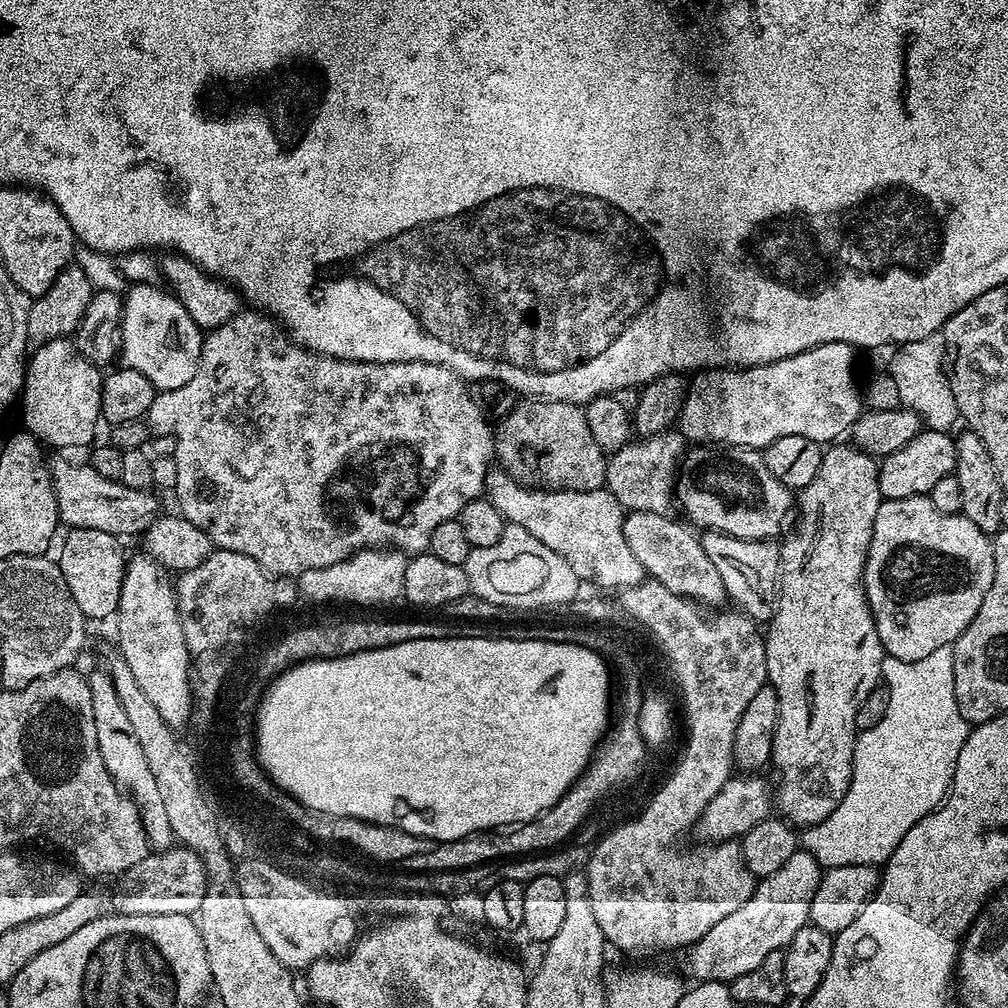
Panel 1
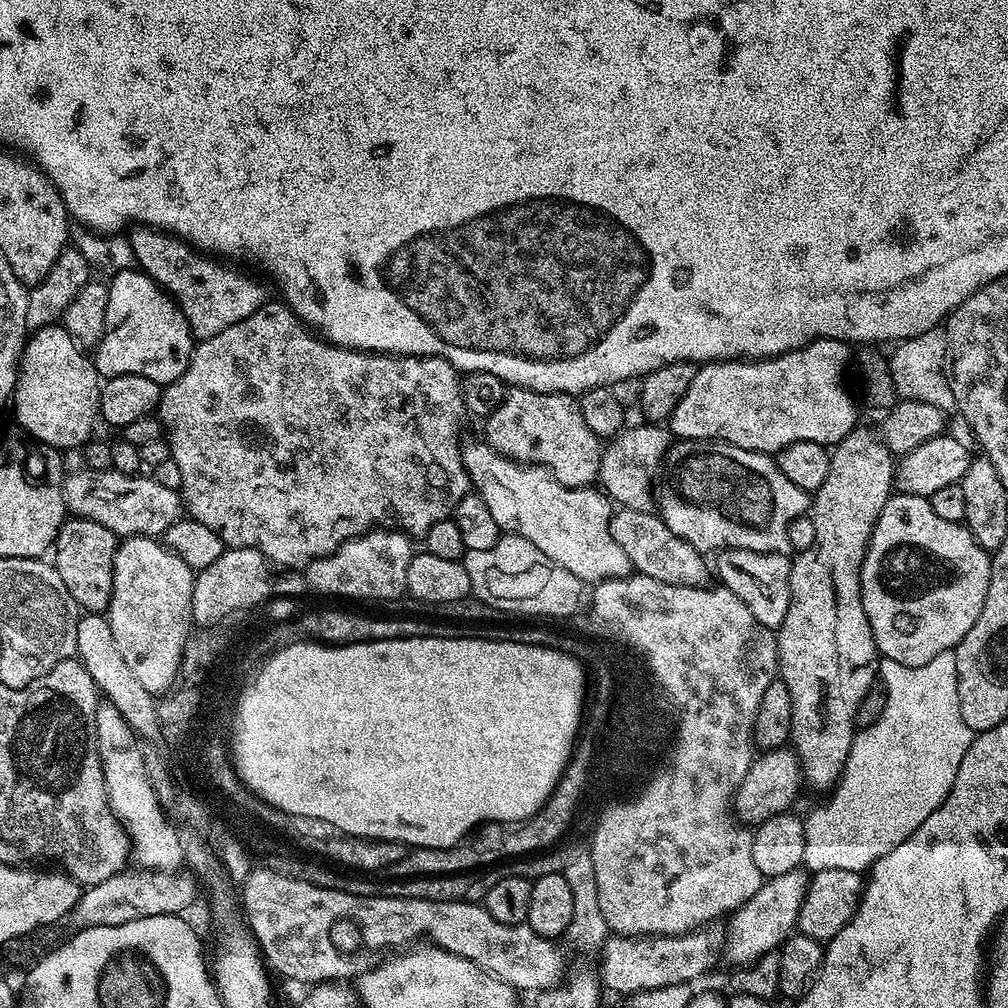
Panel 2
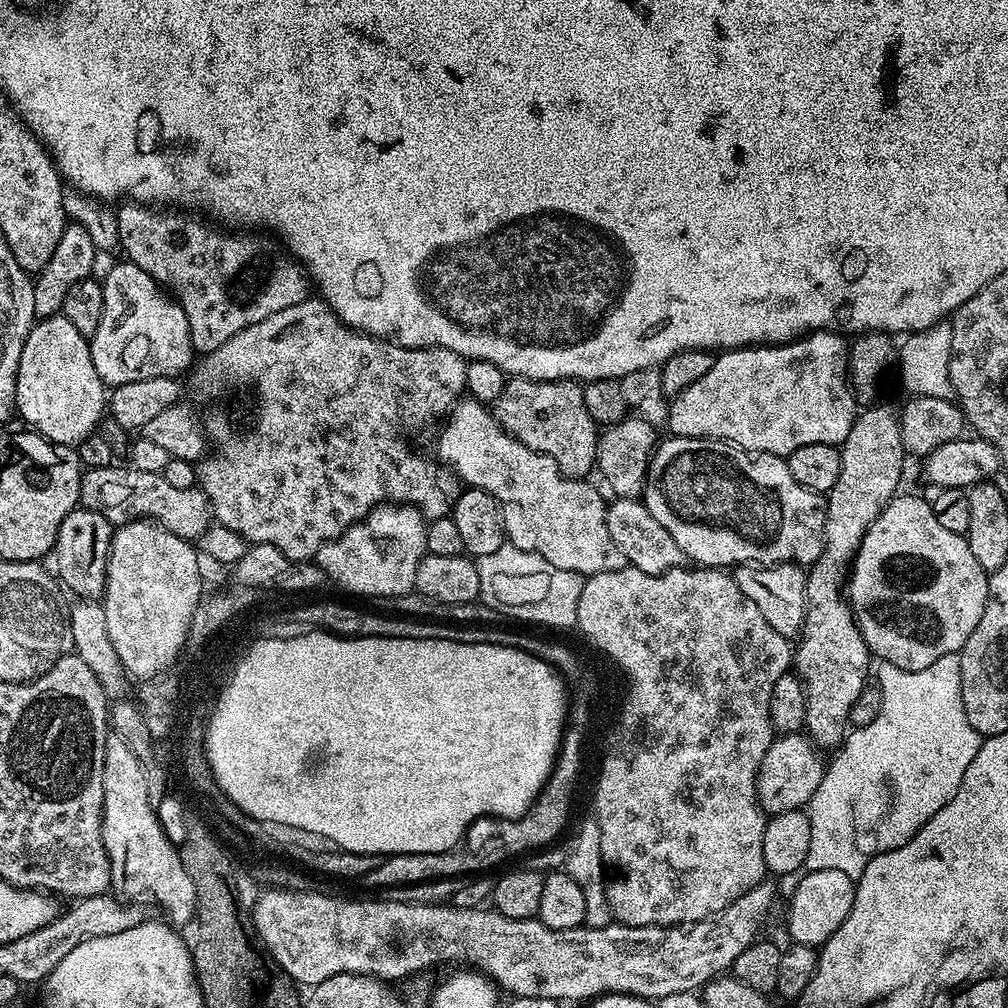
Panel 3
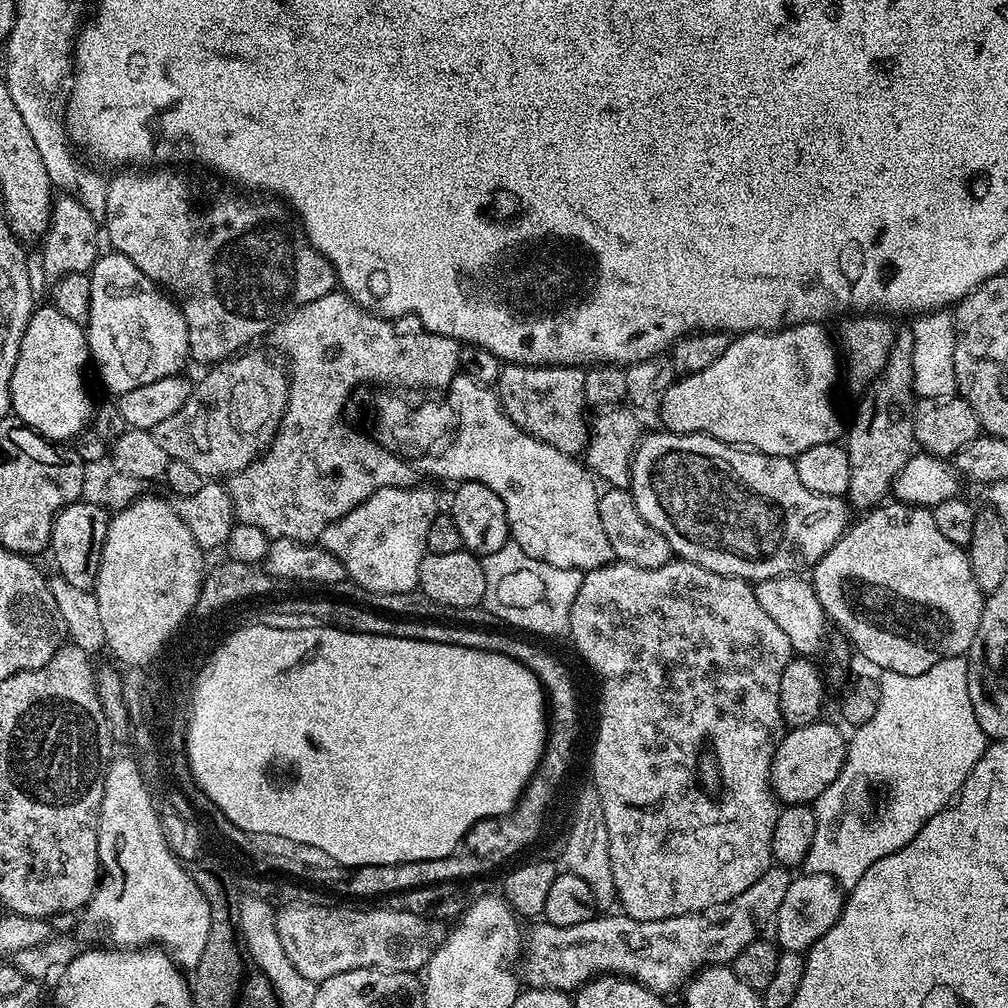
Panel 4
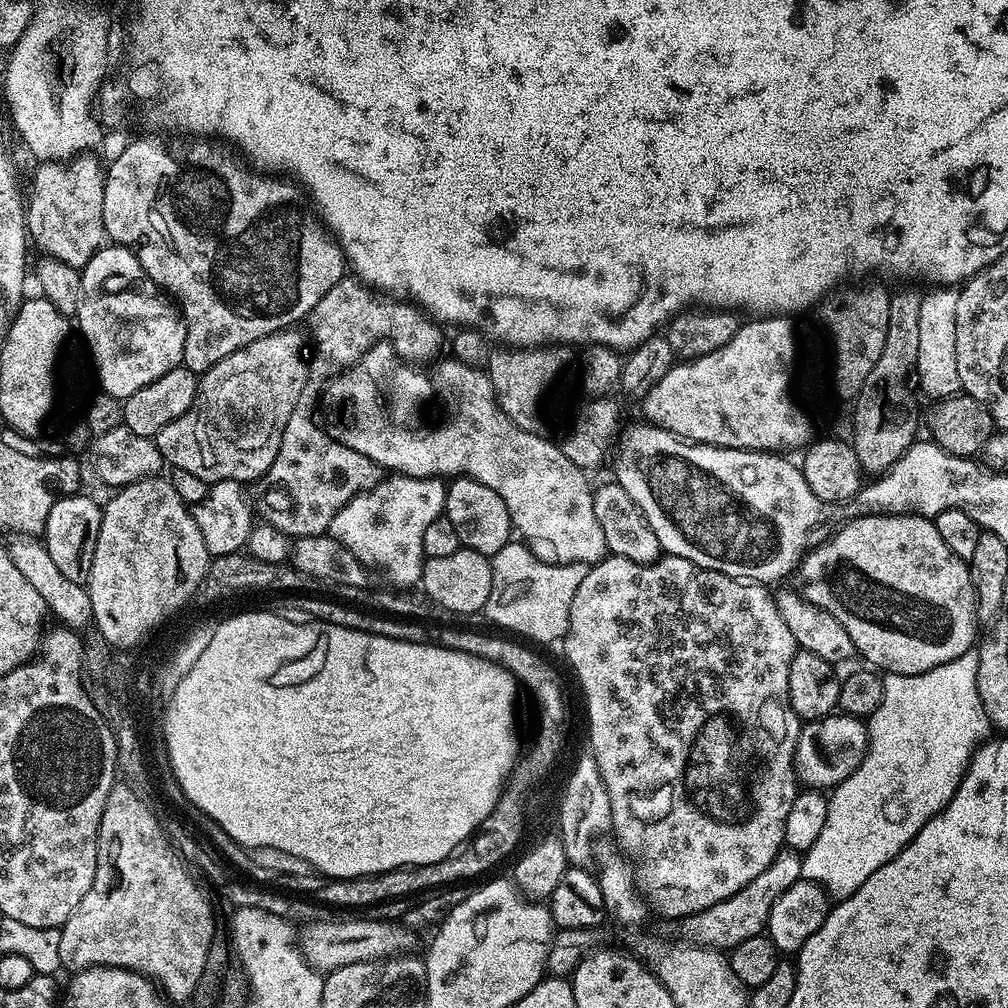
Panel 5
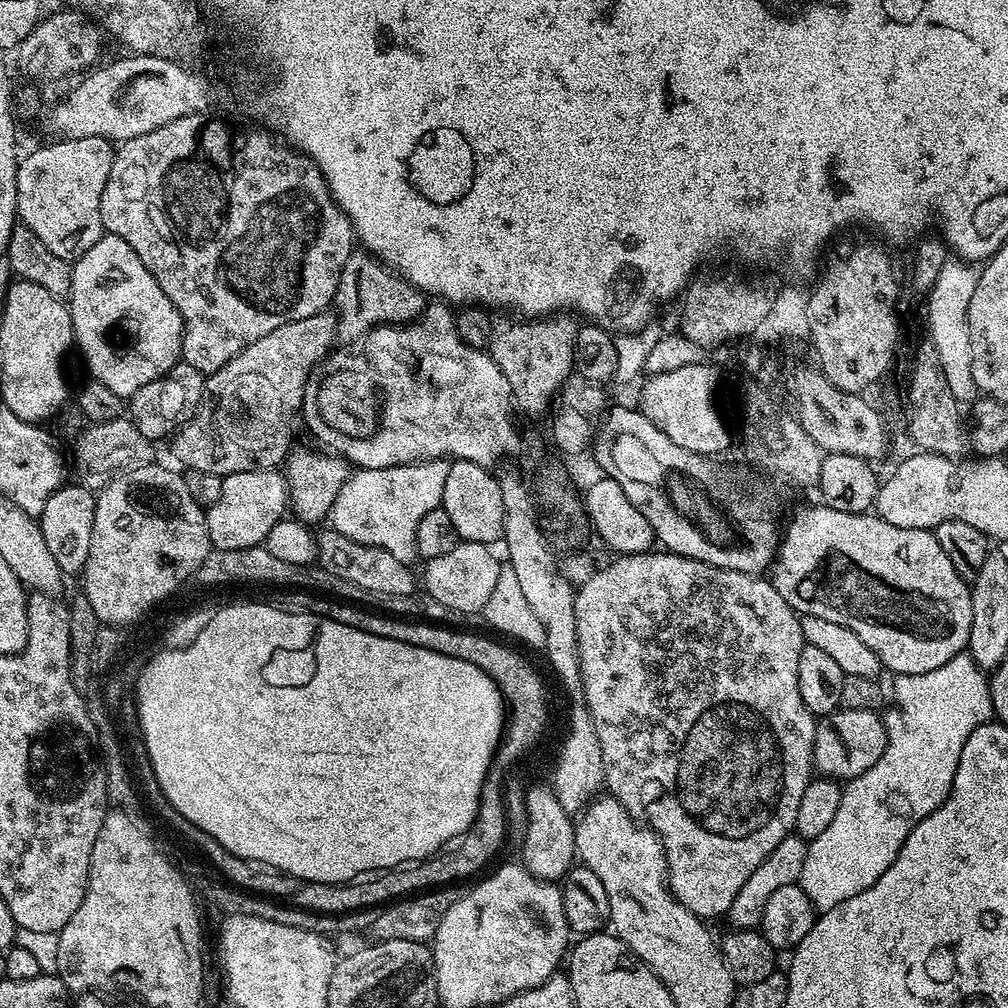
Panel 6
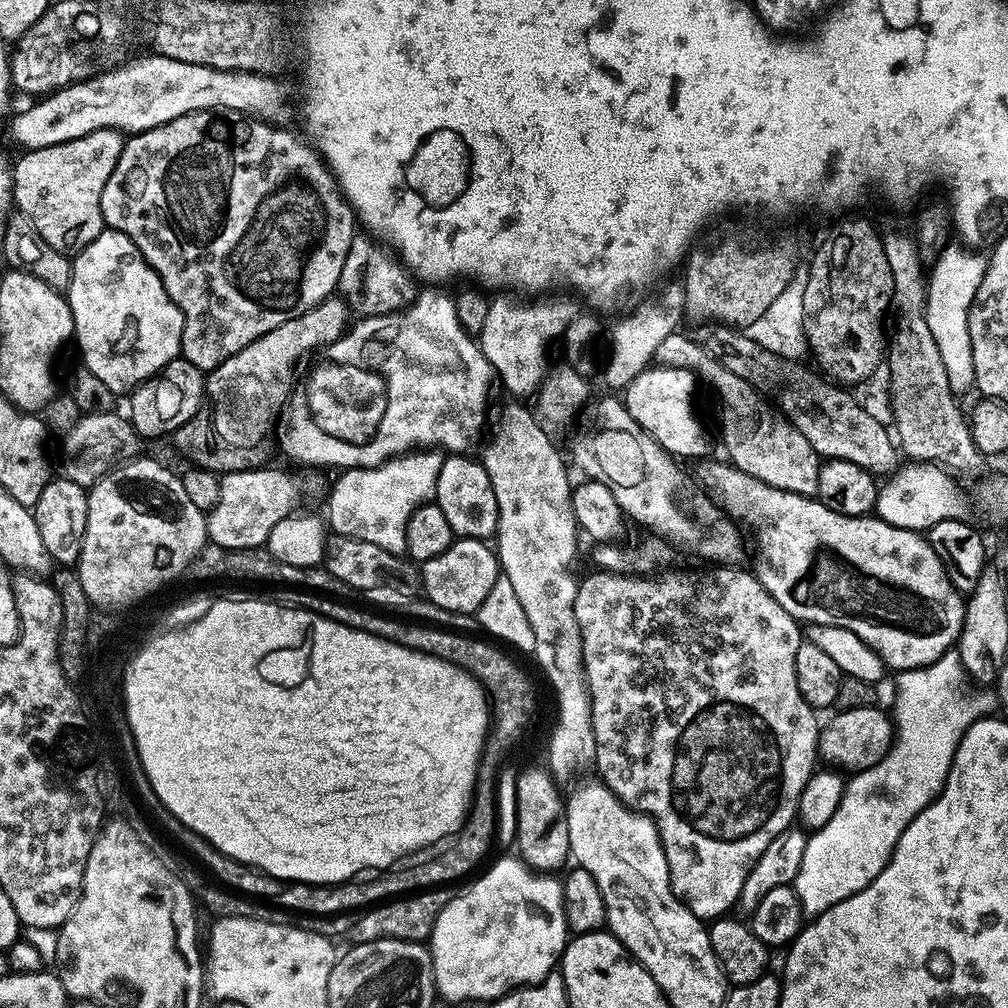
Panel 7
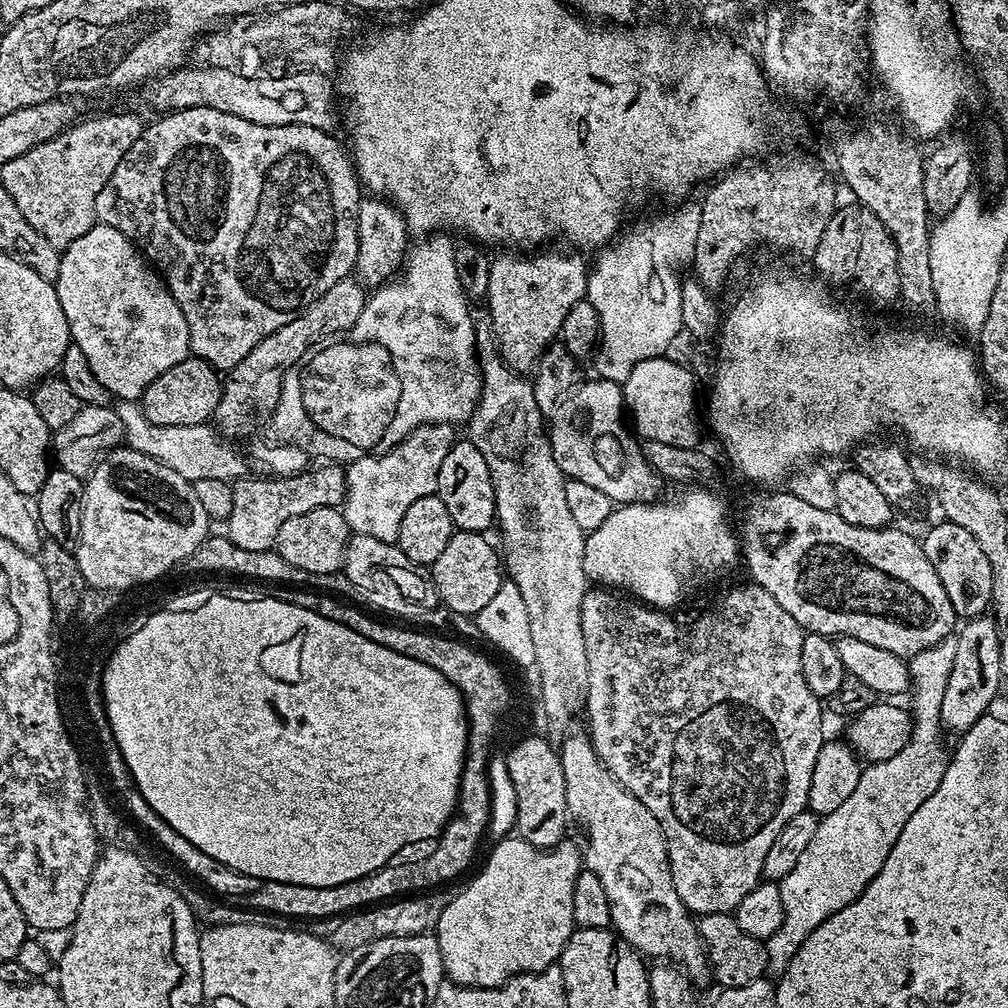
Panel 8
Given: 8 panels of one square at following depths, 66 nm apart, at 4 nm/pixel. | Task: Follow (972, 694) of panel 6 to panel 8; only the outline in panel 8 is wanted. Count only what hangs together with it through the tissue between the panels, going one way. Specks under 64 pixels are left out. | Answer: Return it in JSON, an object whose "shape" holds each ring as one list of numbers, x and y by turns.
{"shape":[[955,634,942,638,934,646,914,654,907,661,911,676,910,715,912,717,912,737,905,748,894,758,886,758,877,764,869,763,854,786,854,794,834,810,834,814,823,817,818,826,818,834,810,841,810,846,798,858,794,870,779,881,784,918,782,926,766,942,768,946,768,972,779,974,786,970,790,958,798,954,802,942,826,922,838,910,850,906,870,886,870,882,882,870,902,826,910,822,914,810,938,790,942,774,948,765,949,753,944,752,942,733,942,694,950,678,950,666,954,666,954,654,958,651]]}

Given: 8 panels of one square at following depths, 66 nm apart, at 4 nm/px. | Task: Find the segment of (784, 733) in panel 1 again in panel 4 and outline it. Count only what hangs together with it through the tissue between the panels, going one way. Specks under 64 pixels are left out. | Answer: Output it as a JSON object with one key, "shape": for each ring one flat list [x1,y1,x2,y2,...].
{"shape":[[900,330,894,338,886,366,861,395,864,397,856,408,856,417,846,428,846,447,852,467,846,500,853,509,877,507,893,491,896,476,914,455,917,397,912,391,913,386,914,334,910,330]]}

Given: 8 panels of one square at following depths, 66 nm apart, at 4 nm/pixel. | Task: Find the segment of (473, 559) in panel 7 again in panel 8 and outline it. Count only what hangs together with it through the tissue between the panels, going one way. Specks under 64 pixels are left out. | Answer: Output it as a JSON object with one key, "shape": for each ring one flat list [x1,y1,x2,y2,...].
{"shape":[[453,531,446,550,430,566,430,575,439,603,458,614,474,618,498,594,502,583,502,556,492,549,487,535,478,532]]}

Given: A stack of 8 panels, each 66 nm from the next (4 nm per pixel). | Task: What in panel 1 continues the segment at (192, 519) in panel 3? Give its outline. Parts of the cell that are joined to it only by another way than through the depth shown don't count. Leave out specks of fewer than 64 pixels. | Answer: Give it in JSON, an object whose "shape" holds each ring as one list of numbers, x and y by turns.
{"shape":[[52,460,52,489,56,495,56,510,60,515,60,524,69,528,86,530,106,530,117,538,125,538,134,532,143,533,144,529,156,519,158,509,156,500,148,490,127,488,119,480,102,478,98,470,90,466,79,468,68,460]]}

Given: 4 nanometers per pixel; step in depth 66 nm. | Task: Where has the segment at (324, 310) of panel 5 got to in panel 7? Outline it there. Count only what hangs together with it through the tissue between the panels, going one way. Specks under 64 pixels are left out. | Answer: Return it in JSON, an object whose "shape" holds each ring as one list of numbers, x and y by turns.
{"shape":[[364,234,356,235,350,242,350,254,346,254,346,262,342,266,338,292,348,301,353,313,361,312,364,318,384,316,387,312,407,307,416,299,417,281,410,275,409,269,389,252,378,241]]}

